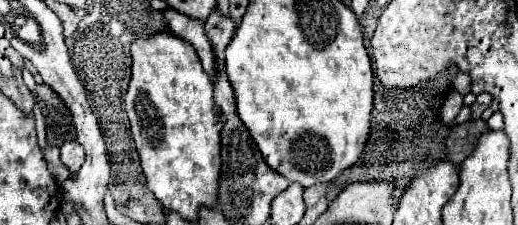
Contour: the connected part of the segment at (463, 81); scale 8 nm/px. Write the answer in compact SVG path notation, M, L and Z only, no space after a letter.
M456 74L454 78L452 78L452 88L454 90L458 90L462 96L466 96L468 92L470 92L470 86L472 86L472 80L470 80L470 76L464 76L464 74Z

